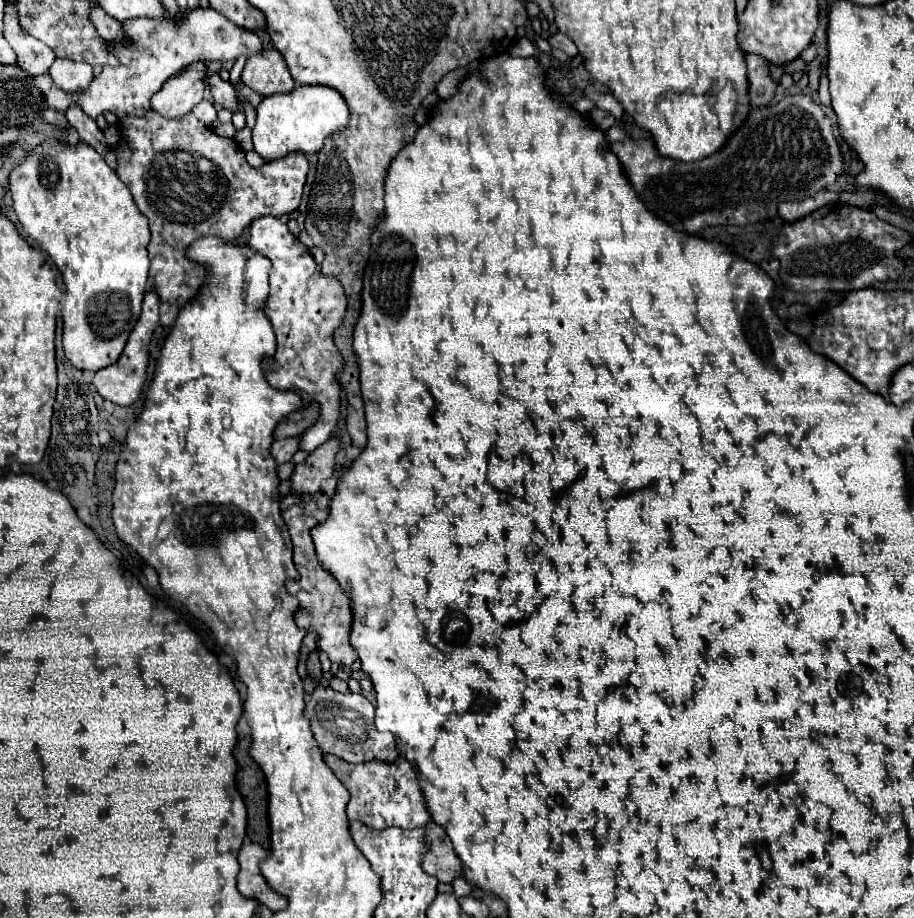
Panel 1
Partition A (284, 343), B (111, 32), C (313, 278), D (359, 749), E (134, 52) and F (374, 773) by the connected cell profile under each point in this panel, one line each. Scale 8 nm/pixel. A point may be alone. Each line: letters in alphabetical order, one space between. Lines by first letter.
A C
B
D
E
F

